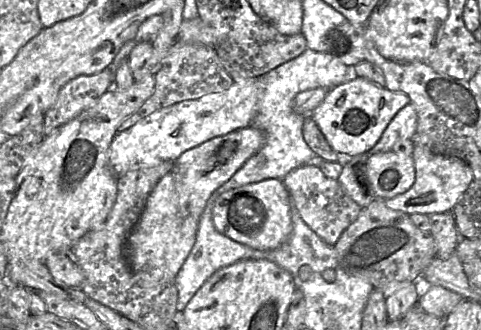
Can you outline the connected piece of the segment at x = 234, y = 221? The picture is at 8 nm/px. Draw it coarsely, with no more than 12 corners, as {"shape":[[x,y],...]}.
{"shape":[[281,179],[222,193],[212,209],[222,235],[274,250],[292,232]]}

